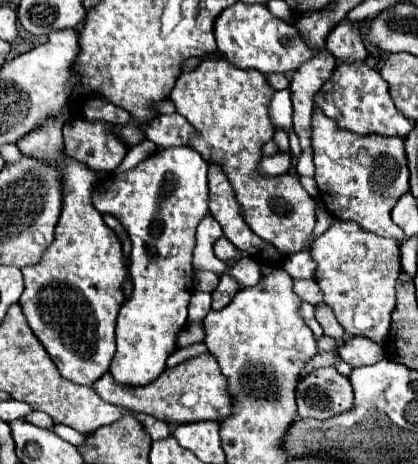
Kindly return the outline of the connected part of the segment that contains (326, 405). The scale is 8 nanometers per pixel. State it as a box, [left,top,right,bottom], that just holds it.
[296,366,352,418]

